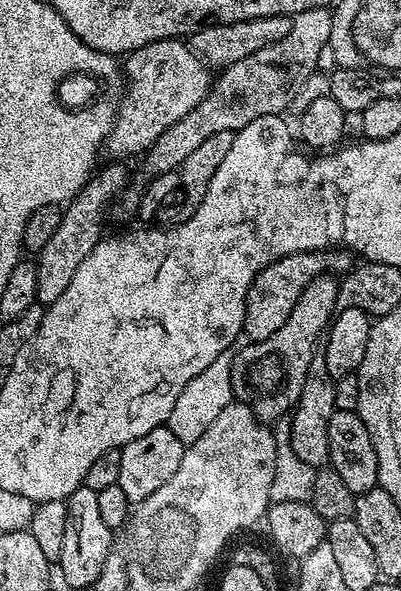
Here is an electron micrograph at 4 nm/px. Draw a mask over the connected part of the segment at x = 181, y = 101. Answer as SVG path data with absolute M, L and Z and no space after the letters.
M175 39L148 43L129 54L124 61L124 81L125 77L126 94L122 102L117 102L114 126L104 146L105 152L110 152L114 159L145 154L172 123L180 123L196 103L210 94L212 69L196 56L185 40Z

